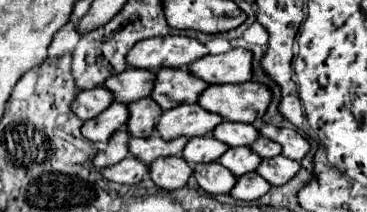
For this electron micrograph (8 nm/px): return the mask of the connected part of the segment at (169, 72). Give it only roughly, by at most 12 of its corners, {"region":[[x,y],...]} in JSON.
{"region":[[186,67],[156,71],[152,99],[166,111],[196,103],[204,81]]}

